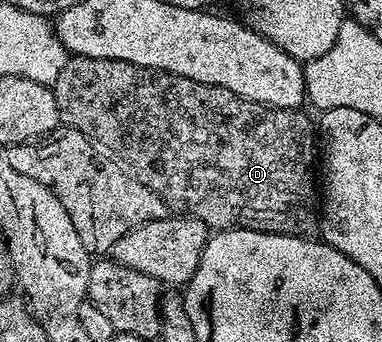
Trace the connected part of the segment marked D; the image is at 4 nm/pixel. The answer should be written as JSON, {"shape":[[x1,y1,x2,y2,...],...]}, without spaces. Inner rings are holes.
{"shape":[[76,55,67,58,64,69,60,69,60,77,56,77,56,81,52,85,52,90,54,92,54,96,56,97,56,109,58,110,59,120,61,120,65,126,76,129,80,133,84,133,91,139,91,141,97,144,99,148,105,149,111,156,117,157,121,160,121,162,132,172,135,179,138,179,148,189,152,189,152,193,156,193,163,199,163,201,166,202,166,206,171,212,177,213,182,217,189,217,204,221,207,228,217,229,218,231,233,231,235,229,241,229,243,231,266,231,270,235,301,235,303,237,310,237,319,230,320,195,316,190,316,179,314,183,314,163,316,167,316,147,314,151,314,139,316,143,316,127,312,122,312,119,310,123,309,117,304,113,305,110,295,109,293,111,289,111,283,107,269,107,263,103,241,99,240,96,236,93,232,93,228,89,220,89,219,87,213,87,212,85,204,85,200,81,192,81,188,77,180,77,179,75,173,75,167,71,153,71,151,67,132,65,128,61,120,61,119,59,101,59,100,57,84,57,83,55]]}

